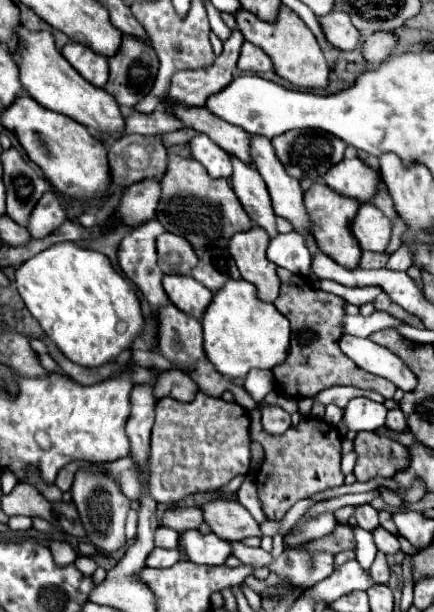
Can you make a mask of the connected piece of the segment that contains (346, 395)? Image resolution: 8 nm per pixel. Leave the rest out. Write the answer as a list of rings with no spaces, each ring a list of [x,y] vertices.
[[[330,387],[330,389],[320,391],[316,397],[312,397],[312,401],[322,403],[322,405],[336,403],[336,405],[340,405],[344,409],[352,397],[368,397],[368,399],[384,403],[382,395],[378,395],[374,391],[362,391],[362,389],[356,389],[356,387]]]

